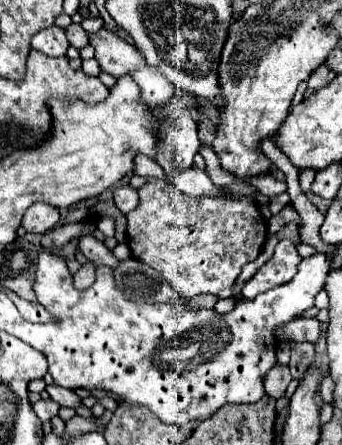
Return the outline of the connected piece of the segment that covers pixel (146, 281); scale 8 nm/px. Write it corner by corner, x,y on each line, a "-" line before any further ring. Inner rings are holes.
134,258
122,260
114,268
114,280
118,290
132,302
176,302
194,308
214,308
214,304
218,302
218,298
212,294
182,298
176,290
170,290
170,286
166,286
164,278
158,272
142,266
142,262

